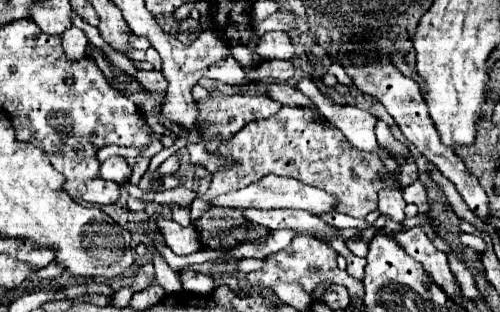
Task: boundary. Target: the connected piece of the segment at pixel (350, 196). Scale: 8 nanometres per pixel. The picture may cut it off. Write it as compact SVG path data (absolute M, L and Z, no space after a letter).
M282 107L280 113L268 117L268 119L258 119L258 121L252 121L248 125L244 125L234 137L230 139L210 139L206 143L206 149L218 157L222 157L224 161L232 161L234 165L230 169L218 169L212 173L212 183L210 183L210 189L204 197L200 197L198 201L194 201L192 209L190 209L190 221L194 223L204 211L210 209L208 203L204 201L210 201L222 193L228 193L228 191L234 191L234 189L242 189L254 181L258 181L260 177L266 177L268 173L276 173L280 177L292 177L292 179L298 179L306 185L312 185L312 187L318 187L330 195L336 197L336 211L338 213L344 213L344 215L350 215L350 217L356 217L356 219L364 219L368 213L372 213L376 207L378 207L378 191L380 189L404 189L406 185L418 181L418 167L414 163L414 155L412 153L406 153L404 157L402 155L396 155L388 149L384 149L386 155L394 157L400 171L394 175L390 173L384 163L380 161L380 155L376 151L360 151L356 147L352 147L344 133L340 129L336 129L334 125L326 125L322 123L322 115L316 113L316 111L310 111L310 109L304 109L304 107Z

